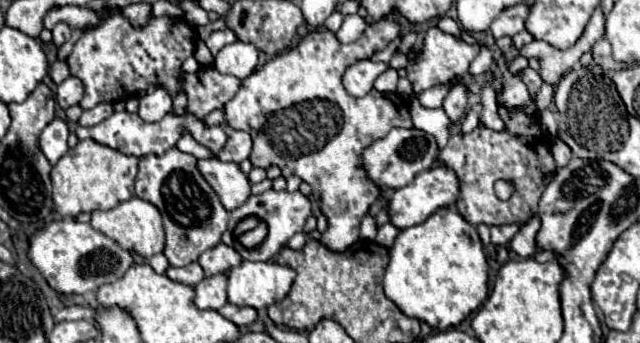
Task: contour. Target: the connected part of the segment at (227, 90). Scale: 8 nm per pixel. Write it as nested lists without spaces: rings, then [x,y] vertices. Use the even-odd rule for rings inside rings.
[[[122,17],[106,19],[98,29],[86,31],[72,47],[66,63],[70,75],[84,83],[84,97],[78,103],[82,109],[92,109],[98,103],[118,103],[134,97],[138,91],[146,91],[150,85],[164,87],[170,97],[186,93],[188,111],[204,119],[214,109],[222,109],[230,97],[238,91],[240,81],[230,75],[220,75],[214,67],[200,69],[200,77],[182,71],[182,63],[194,53],[196,33],[182,19],[154,17],[146,29],[130,29]]]

